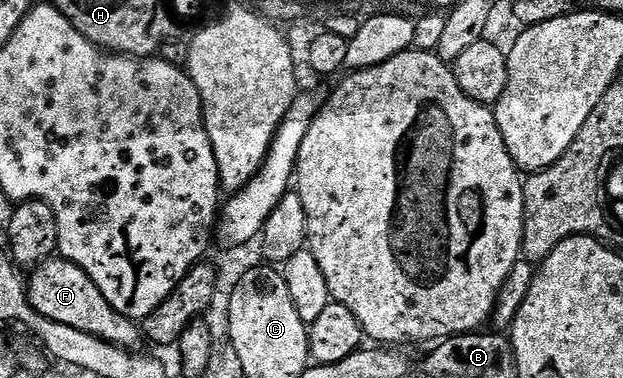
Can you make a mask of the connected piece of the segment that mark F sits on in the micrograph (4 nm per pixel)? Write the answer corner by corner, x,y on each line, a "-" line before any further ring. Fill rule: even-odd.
56,255
49,261
40,261
29,274
31,278
25,281
28,303
46,319
77,328
121,349
135,351
140,348
139,344
144,344
142,328
132,318
117,312
81,267

